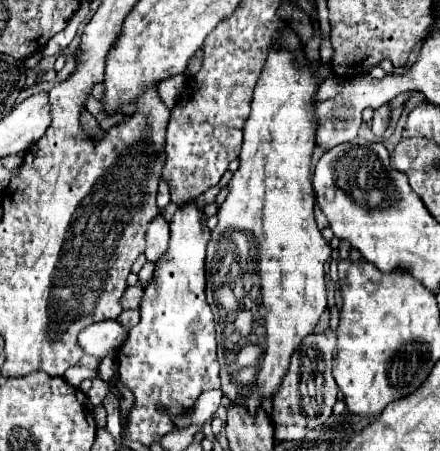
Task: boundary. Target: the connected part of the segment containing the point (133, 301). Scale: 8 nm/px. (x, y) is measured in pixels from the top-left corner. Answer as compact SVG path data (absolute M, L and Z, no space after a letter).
M138 283L134 287L128 287L124 297L122 297L122 305L124 309L138 309L140 305L140 299L142 299L142 293L144 293L144 285Z

